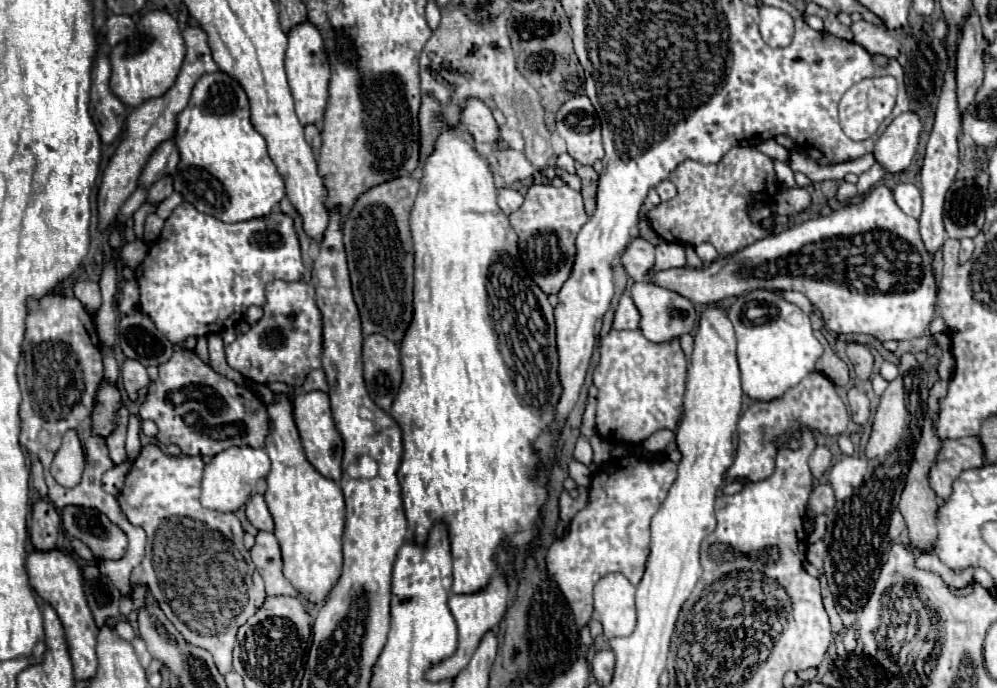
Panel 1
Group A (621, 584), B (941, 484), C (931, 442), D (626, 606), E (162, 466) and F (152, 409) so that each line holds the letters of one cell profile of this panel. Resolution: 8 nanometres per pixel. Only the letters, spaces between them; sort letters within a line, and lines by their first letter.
A D
B
C
E
F

